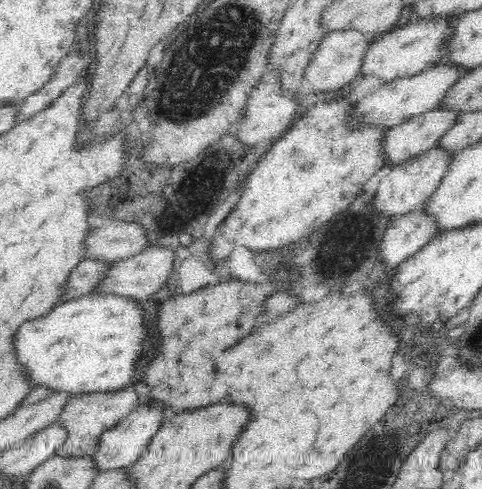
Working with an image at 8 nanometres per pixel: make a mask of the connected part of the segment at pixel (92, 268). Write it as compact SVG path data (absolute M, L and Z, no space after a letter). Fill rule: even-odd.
M93 260L78 261L78 264L68 271L63 280L63 291L59 300L62 303L68 302L91 292L91 288L99 281L101 272L109 266L110 263L102 264Z

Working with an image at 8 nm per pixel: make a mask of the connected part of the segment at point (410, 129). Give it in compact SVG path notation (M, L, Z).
M434 108L385 131L379 148L383 167L401 166L410 158L435 148L437 140L454 126L456 118L458 114Z

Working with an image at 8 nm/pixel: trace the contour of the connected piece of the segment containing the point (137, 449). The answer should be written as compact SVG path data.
M142 404L127 418L120 421L117 426L104 432L104 434L100 434L100 440L98 440L96 448L90 450L90 454L88 454L93 466L96 467L96 471L99 473L118 471L133 465L150 443L152 436L162 426L162 418L164 418L164 413L160 411L160 407L152 409L152 407L148 407L148 404Z

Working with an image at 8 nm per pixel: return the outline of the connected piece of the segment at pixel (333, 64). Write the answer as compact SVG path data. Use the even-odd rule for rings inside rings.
M355 30L329 31L320 39L318 48L313 52L310 62L304 69L303 79L317 94L338 92L343 89L343 86L347 89L358 79L362 58L372 40L373 38L365 33Z

